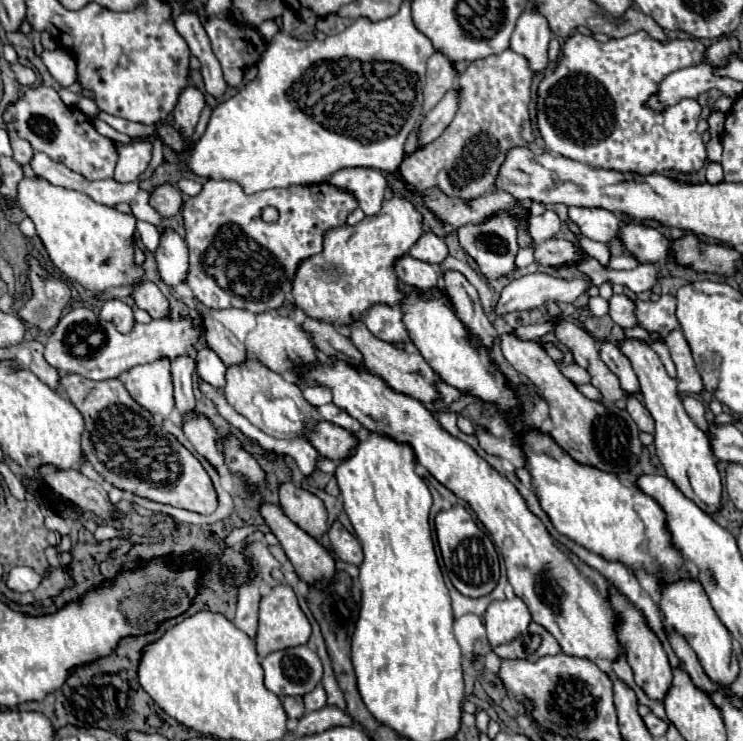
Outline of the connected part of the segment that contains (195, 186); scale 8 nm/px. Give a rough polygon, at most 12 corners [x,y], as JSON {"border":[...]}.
{"border":[[179,178],[177,186],[187,196],[195,196],[201,184],[189,178]]}

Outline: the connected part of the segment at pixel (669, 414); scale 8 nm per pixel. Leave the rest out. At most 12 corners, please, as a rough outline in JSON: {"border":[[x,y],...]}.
{"border":[[623,340],[667,478],[701,510],[723,490],[707,434],[647,344]]}

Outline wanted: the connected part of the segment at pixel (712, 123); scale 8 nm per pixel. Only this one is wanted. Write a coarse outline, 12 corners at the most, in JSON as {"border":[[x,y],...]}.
{"border":[[715,112],[709,116],[711,136],[723,132],[725,114]]}

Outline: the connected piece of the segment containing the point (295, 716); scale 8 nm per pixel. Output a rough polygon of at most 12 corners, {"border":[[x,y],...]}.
{"border":[[301,696],[281,698],[289,720],[303,716]]}

